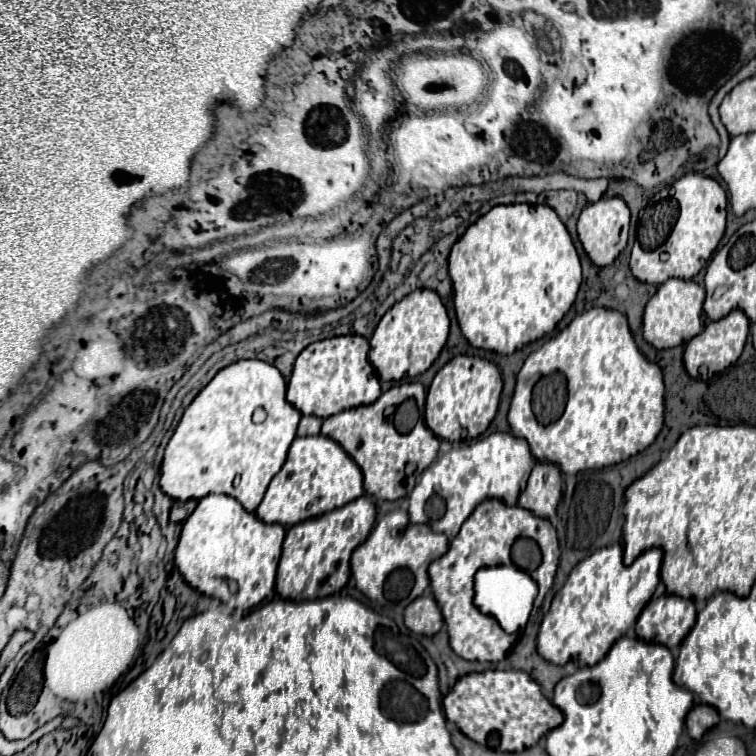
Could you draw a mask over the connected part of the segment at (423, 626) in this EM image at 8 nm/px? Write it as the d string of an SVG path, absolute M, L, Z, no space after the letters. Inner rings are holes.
M421 596L405 608L405 626L417 634L433 636L443 626L441 608L433 596Z

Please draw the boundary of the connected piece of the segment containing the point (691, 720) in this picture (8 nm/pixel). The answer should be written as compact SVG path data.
M697 704L689 710L687 714L687 732L693 740L701 740L703 734L707 730L711 730L713 726L719 724L719 714L713 706L707 706L707 704Z

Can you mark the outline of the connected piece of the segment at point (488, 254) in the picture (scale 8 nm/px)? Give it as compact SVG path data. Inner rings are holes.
M511 204L511 206L495 206L491 208L485 216L481 216L475 224L471 224L467 228L467 232L459 238L459 242L455 242L455 246L451 248L449 254L449 274L453 280L453 290L455 290L455 312L457 312L457 320L461 326L463 336L471 342L471 346L475 348L483 348L483 350L493 350L499 354L513 354L515 350L523 348L525 344L553 332L553 328L557 326L557 322L567 314L567 310L571 308L571 304L577 298L579 286L581 286L581 262L577 256L577 250L573 246L573 240L565 228L565 224L561 222L561 218L555 214L555 210L551 210L549 206L529 206L529 204Z

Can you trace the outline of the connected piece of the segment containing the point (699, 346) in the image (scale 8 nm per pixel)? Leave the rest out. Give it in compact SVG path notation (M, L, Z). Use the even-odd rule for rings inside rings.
M733 310L725 318L721 318L717 322L709 322L705 326L705 330L701 334L697 334L693 340L689 340L685 346L685 368L687 368L689 376L705 380L705 378L711 378L713 374L725 370L727 366L731 366L741 356L747 334L749 334L749 318L741 310Z

